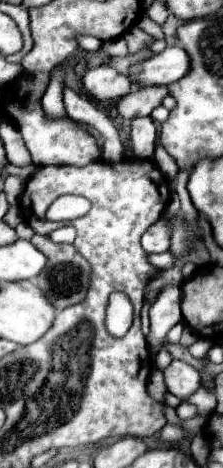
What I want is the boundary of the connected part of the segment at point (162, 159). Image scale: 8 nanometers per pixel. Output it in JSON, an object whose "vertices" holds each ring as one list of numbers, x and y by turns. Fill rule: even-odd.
{"vertices":[[159,145,157,149,155,149,155,155,153,155,153,161,155,161,155,165,159,167,159,171,165,175,165,177,173,177,173,175,177,175,179,173,179,167,177,167,177,163,175,163,175,159]]}

